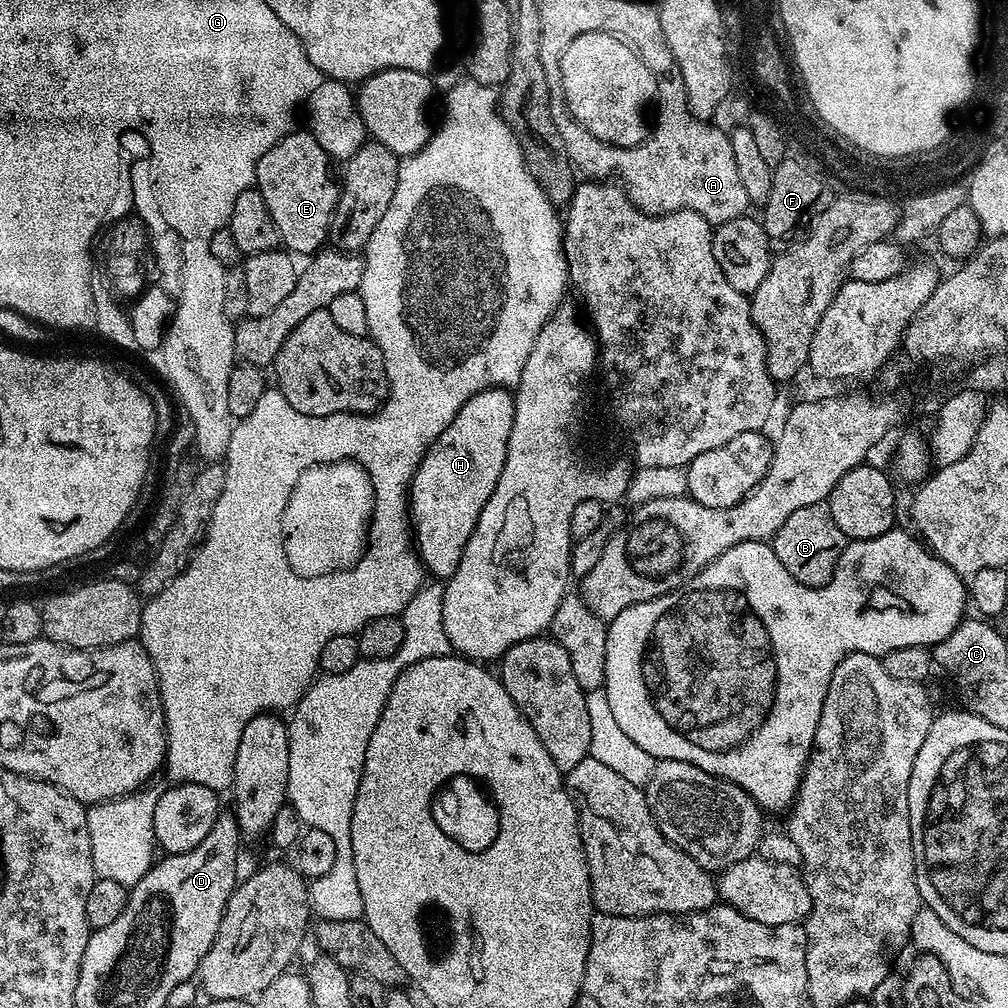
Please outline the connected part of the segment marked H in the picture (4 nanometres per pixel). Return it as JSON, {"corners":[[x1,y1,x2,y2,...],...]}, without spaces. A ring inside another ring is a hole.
{"corners":[[487,388,484,392,474,394,458,414,454,414,454,422,426,450,416,473,412,475,410,485,410,523,414,533,414,543,420,554,420,561,425,569,432,572,433,577,447,578,458,570,458,562,464,553,470,534,474,534,474,526,478,526,478,518,482,514,482,506,490,502,490,494,494,494,494,486,498,486,498,478,502,474,502,466,506,462,506,446,510,442,510,430,514,426,514,396,506,388]]}

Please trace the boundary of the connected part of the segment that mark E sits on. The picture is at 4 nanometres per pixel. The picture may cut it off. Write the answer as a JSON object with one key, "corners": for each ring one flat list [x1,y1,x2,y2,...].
{"corners":[[293,130,266,154,256,167,255,187,266,198,266,210,278,226,281,245,293,254,315,254,325,247,328,227,340,197,340,184,332,177,333,165,322,146,307,130]]}

